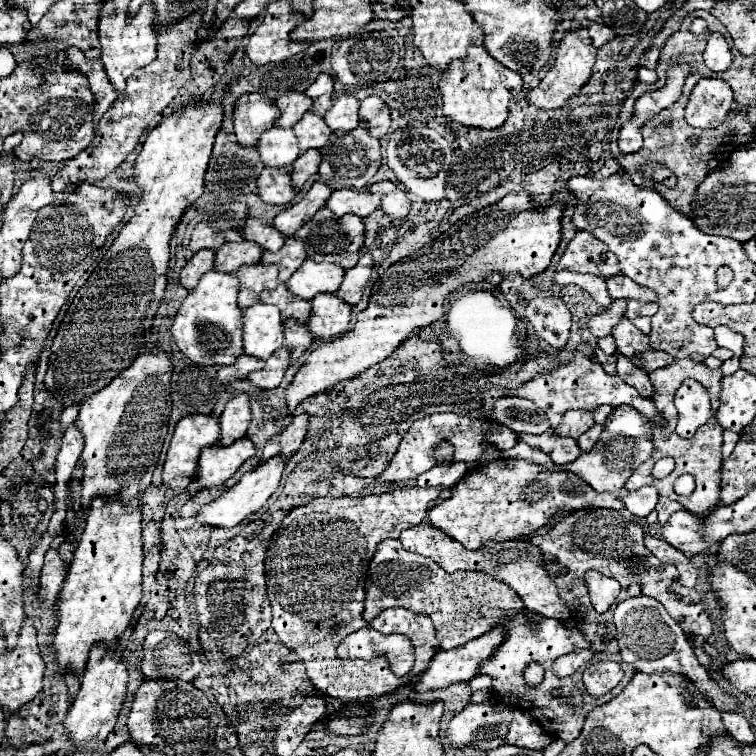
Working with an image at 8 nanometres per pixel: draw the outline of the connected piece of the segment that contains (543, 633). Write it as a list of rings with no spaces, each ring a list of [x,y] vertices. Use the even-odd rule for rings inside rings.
[[[524,608],[524,612],[516,612],[516,616],[512,616],[512,620],[508,620],[508,624],[500,624],[500,626],[504,626],[504,630],[508,632],[508,640],[504,640],[504,644],[500,644],[500,652],[496,652],[496,656],[492,656],[492,660],[486,660],[484,668],[480,668],[480,674],[486,674],[492,678],[490,690],[494,694],[494,700],[508,704],[508,706],[528,710],[540,722],[540,726],[548,734],[552,734],[552,738],[560,738],[564,742],[576,740],[580,730],[582,730],[586,712],[584,710],[572,712],[566,704],[566,698],[572,692],[570,688],[584,690],[582,670],[578,670],[576,674],[562,680],[562,678],[556,678],[552,674],[550,666],[552,666],[554,658],[558,658],[566,652],[590,648],[590,642],[584,638],[584,634],[578,628],[568,628],[566,624],[562,624],[562,620],[540,616],[528,608]],[[530,662],[536,662],[544,668],[544,680],[536,688],[530,688],[524,684],[524,668]],[[552,688],[556,688],[560,692],[560,696],[548,700],[548,694]]]

